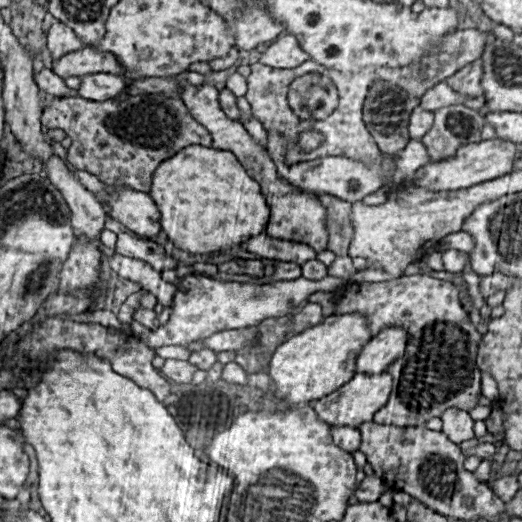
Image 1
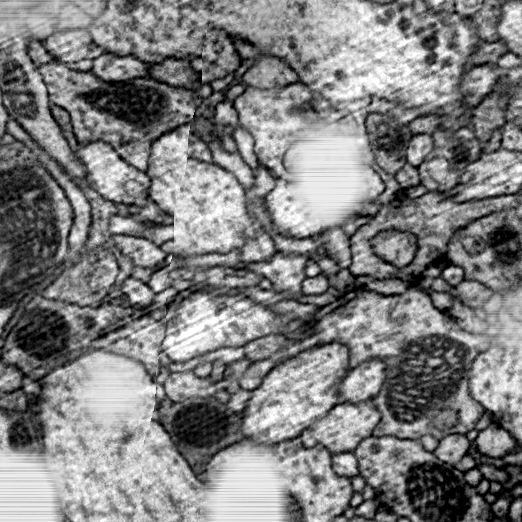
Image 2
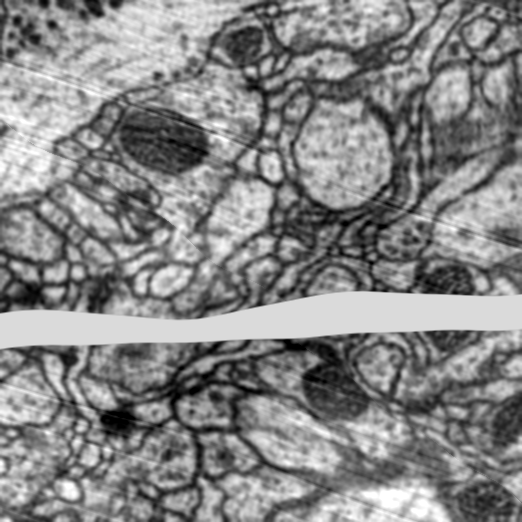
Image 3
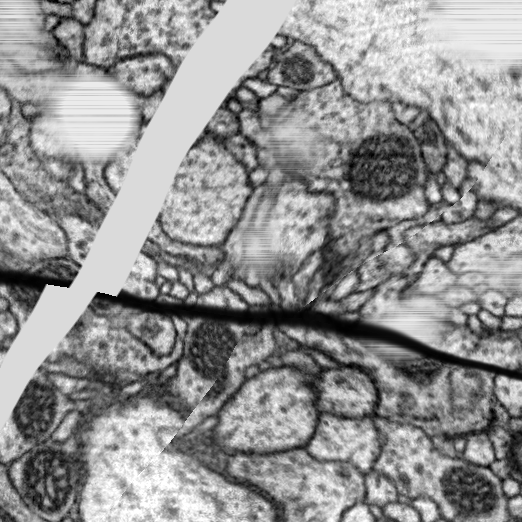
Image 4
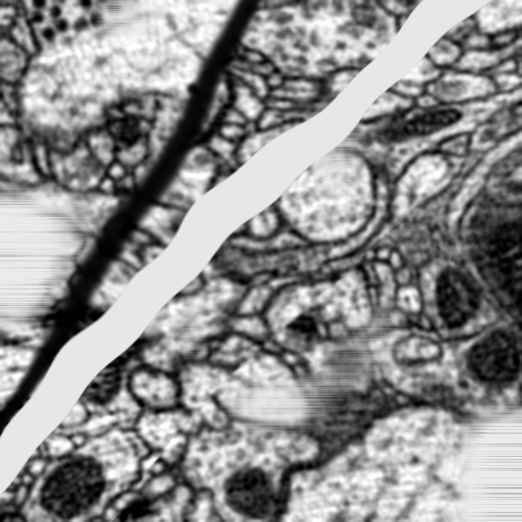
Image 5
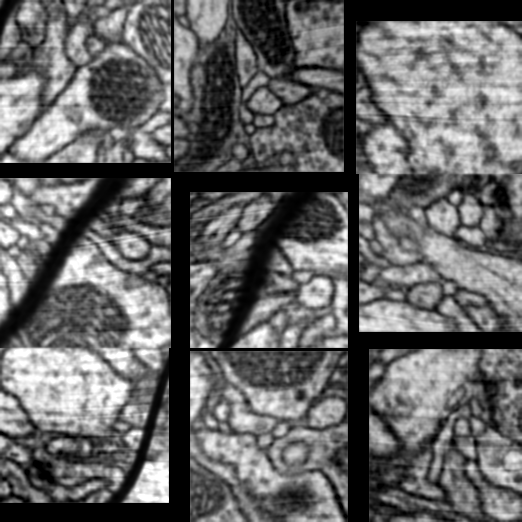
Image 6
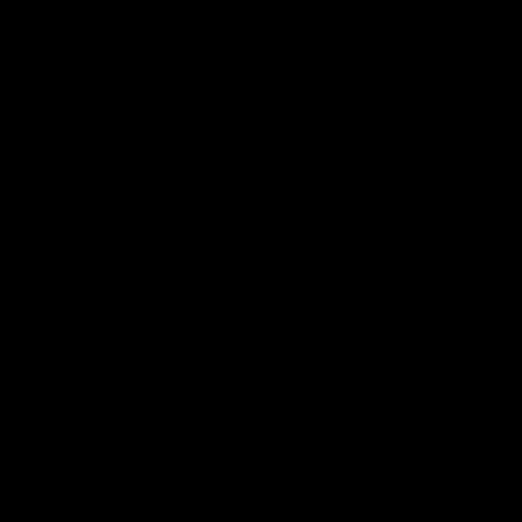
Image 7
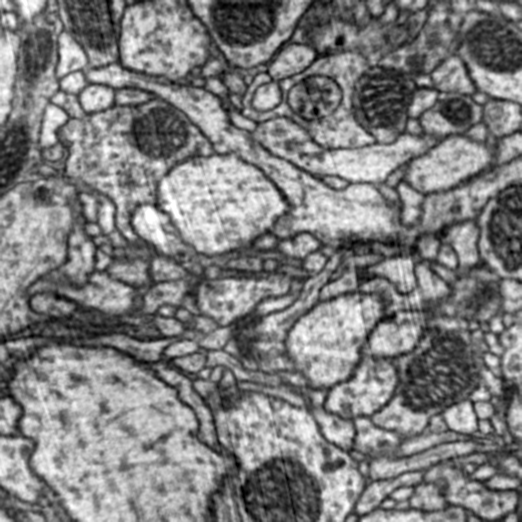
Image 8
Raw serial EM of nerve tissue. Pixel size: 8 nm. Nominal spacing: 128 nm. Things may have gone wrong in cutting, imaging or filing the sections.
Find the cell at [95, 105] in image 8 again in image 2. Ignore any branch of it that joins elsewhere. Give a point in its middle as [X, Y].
[122, 68]

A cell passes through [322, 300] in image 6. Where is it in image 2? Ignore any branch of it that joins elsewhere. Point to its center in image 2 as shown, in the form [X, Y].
[513, 139]

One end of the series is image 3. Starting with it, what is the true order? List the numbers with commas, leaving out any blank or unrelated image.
3, 4, 5, 2, 1, 8, 6

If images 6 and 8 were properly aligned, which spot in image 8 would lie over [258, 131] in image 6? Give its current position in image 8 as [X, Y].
[73, 130]

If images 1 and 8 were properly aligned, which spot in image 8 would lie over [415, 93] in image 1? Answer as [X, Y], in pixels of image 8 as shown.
[413, 85]

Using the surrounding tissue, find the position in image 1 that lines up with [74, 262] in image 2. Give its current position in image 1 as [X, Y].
[71, 280]

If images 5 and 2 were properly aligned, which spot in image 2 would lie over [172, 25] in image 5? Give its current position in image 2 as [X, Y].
[342, 38]

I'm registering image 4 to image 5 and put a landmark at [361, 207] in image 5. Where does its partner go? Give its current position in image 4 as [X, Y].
[170, 222]

